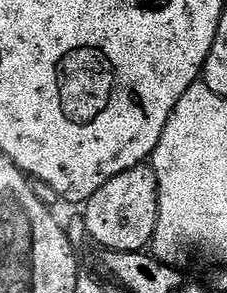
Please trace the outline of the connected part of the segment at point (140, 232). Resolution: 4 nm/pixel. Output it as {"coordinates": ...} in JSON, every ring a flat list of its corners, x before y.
{"coordinates":[[147,163,129,167,129,171,121,171,121,175,109,179,105,187,98,189,85,202,84,209,87,210,83,213,83,225,100,250,144,252,155,240,159,218,157,175]]}

